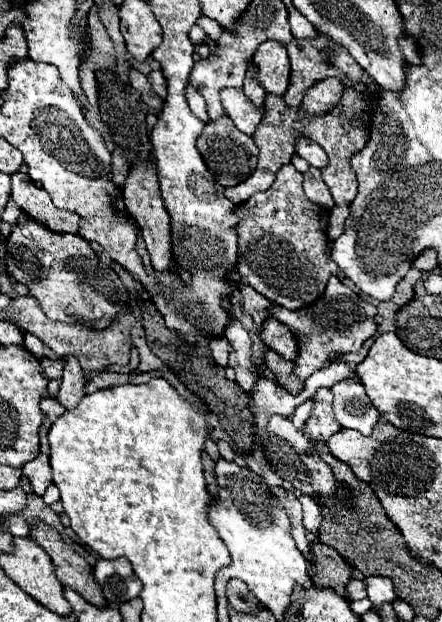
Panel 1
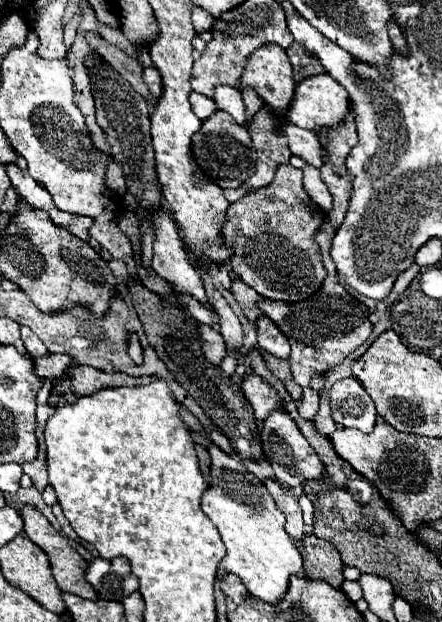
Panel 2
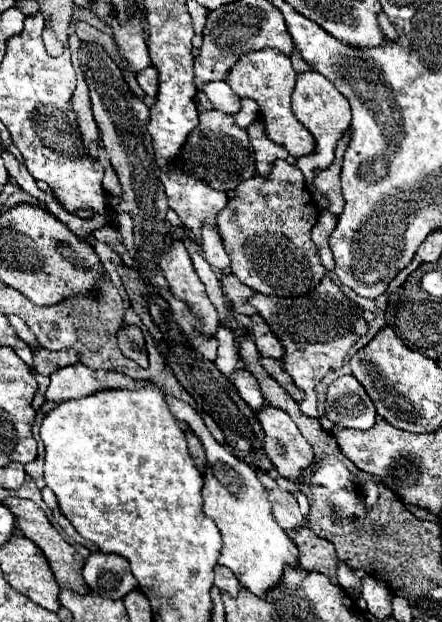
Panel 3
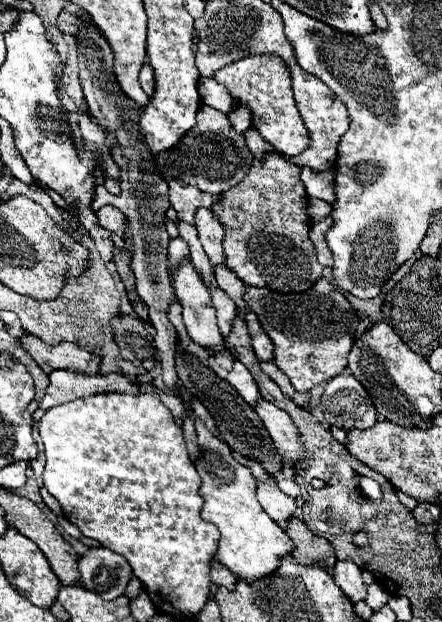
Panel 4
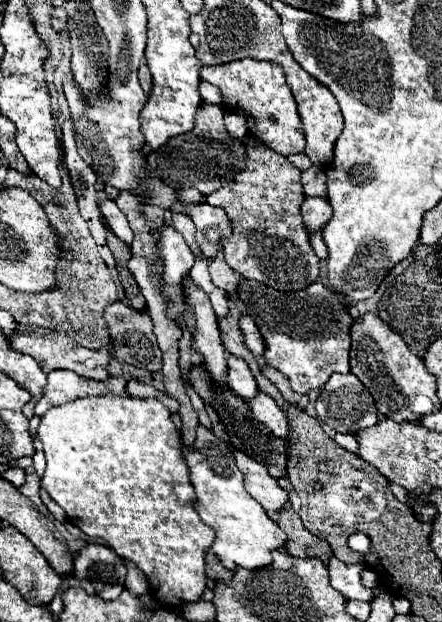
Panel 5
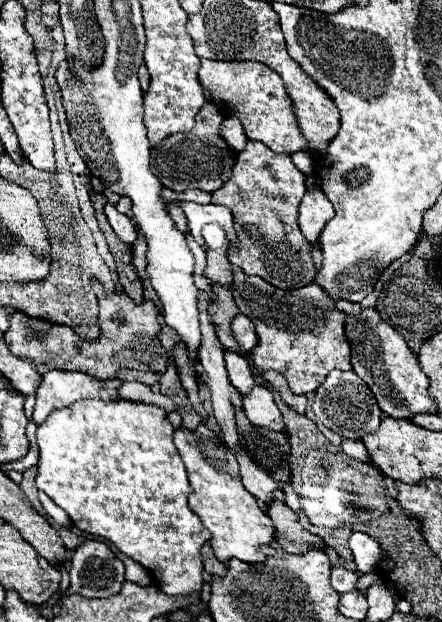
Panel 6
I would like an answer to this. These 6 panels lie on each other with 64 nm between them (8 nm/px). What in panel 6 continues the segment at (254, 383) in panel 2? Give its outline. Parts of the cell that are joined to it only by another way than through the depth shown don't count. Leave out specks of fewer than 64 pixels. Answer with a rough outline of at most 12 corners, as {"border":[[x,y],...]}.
{"border":[[224,352],[232,386],[246,394],[254,384],[248,360]]}

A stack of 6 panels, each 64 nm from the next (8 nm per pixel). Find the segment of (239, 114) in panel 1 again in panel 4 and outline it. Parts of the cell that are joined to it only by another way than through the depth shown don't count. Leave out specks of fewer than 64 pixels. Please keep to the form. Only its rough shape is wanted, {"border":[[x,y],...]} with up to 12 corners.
{"border":[[200,80],[204,104],[220,112],[234,108],[230,92],[214,80]]}

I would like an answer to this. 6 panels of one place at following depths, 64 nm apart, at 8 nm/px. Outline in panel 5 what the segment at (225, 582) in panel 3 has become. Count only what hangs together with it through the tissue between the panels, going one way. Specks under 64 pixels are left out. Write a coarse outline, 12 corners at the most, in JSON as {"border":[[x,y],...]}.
{"border":[[212,550],[206,552],[206,574],[212,580],[232,578]]}

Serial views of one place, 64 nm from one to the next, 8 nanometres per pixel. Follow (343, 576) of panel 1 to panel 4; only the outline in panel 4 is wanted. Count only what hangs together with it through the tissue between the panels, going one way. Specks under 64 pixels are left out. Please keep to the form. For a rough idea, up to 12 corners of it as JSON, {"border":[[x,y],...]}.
{"border":[[302,520],[284,528],[300,564],[318,562],[332,572],[334,550],[326,538],[312,534]]}

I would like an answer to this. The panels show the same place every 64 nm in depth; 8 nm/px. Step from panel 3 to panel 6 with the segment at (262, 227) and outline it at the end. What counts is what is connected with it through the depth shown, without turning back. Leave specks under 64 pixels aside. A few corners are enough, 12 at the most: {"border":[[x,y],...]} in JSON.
{"border":[[248,142],[212,202],[234,214],[228,260],[276,288],[316,268],[298,228],[306,178]]}

